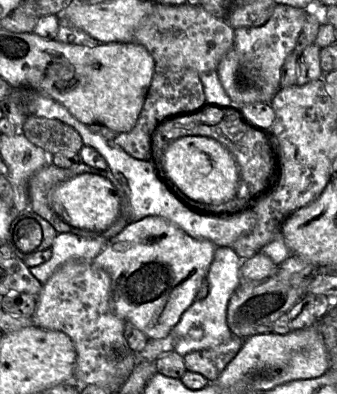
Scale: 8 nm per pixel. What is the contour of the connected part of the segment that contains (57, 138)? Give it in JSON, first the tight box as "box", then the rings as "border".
{"box":[20,116,84,155],"border":[[[30,116],[20,132],[50,155],[78,154],[84,146],[80,134],[58,119]]]}

